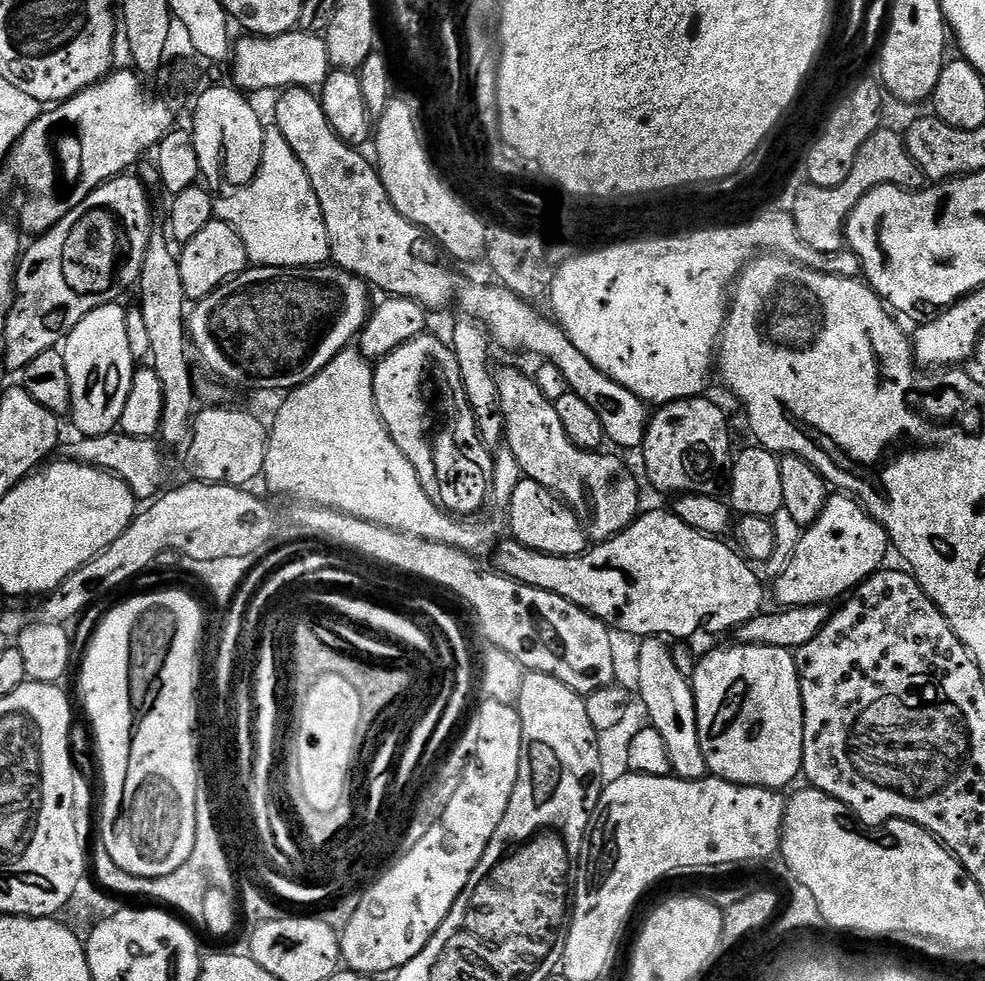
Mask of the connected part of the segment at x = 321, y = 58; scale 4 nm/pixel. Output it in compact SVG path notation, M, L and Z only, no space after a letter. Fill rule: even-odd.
M293 30L280 36L253 36L244 34L235 41L230 57L232 64L231 83L245 93L268 92L271 88L319 89L333 71L328 53L328 42L315 32Z

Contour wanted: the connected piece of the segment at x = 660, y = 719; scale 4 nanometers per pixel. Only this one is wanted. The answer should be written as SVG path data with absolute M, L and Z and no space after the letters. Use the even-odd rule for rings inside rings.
M644 638L639 641L640 649L636 652L636 688L638 700L644 703L644 708L648 711L647 723L654 730L658 730L658 735L662 737L662 742L666 742L666 754L670 754L671 775L679 780L703 780L709 775L706 766L706 758L702 754L702 746L698 742L698 722L696 721L696 699L692 693L690 680L682 676L678 666L674 666L672 658L672 648L663 639Z

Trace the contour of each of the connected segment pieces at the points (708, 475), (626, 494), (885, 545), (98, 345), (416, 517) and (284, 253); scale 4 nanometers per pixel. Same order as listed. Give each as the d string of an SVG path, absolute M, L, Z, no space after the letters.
M703 396L676 400L661 405L651 415L640 454L646 476L654 489L670 496L719 497L727 491L734 459L728 422L723 410L708 399Z
M514 368L496 372L500 408L504 411L504 439L521 473L560 497L578 518L589 541L603 542L617 536L642 512L640 484L635 474L616 456L576 448L566 430L562 430L555 403L542 398L542 390L538 390L531 375L523 375Z
M847 494L829 495L820 517L803 529L792 561L777 575L780 576L776 580L777 605L797 608L839 601L868 577L881 571L888 552L890 541L886 530L859 502Z
M120 302L98 306L74 326L68 339L62 345L66 358L66 374L70 374L72 411L70 420L76 423L80 436L101 436L117 431L126 398L138 361L130 354L130 338L126 338L125 305Z
M349 346L342 349L317 376L285 395L284 405L276 412L276 421L270 424L262 480L268 483L270 491L300 500L296 502L333 508L335 512L344 512L383 528L454 546L469 554L479 553L479 548L488 540L487 530L475 528L472 522L461 522L437 506L420 485L418 474L406 454L402 454L390 438L374 402L372 370L373 365L360 353L359 347Z
M275 126L265 127L264 149L260 169L248 184L237 187L231 194L215 201L214 216L224 220L242 238L242 246L246 246L246 254L253 265L265 268L315 268L329 263L328 231L322 214L322 206L318 202L318 194L314 194L314 186L310 186L310 174L302 170L302 162L298 162L298 154L290 150L286 138Z

